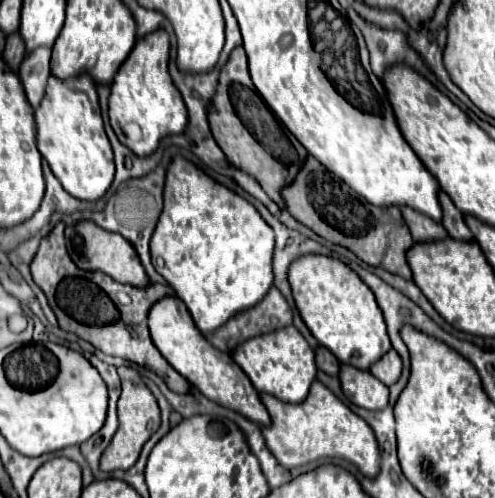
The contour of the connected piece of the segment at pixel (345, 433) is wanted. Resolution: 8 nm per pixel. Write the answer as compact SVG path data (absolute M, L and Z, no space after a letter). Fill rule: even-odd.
M314 381L314 387L310 387L310 399L306 399L306 403L298 403L298 407L290 403L282 403L274 399L272 395L260 395L260 397L272 417L272 425L262 427L262 433L264 433L268 449L274 453L274 457L284 469L302 467L306 463L312 463L324 457L330 457L330 459L336 457L336 459L346 459L354 463L370 479L380 475L382 455L372 429L368 427L368 423L362 421L362 417L352 413L320 381Z

